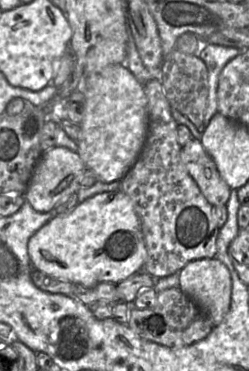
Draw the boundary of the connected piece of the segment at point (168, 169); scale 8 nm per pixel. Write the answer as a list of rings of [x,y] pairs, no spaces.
[[[153,78],[142,84],[149,102],[148,137],[138,160],[120,181],[120,190],[131,198],[141,222],[147,250],[146,273],[154,278],[161,278],[179,273],[185,265],[194,260],[214,258],[217,253],[220,227],[213,215],[213,206],[204,197],[182,162],[182,147],[177,140],[178,124],[172,116],[171,106],[161,81]]]

